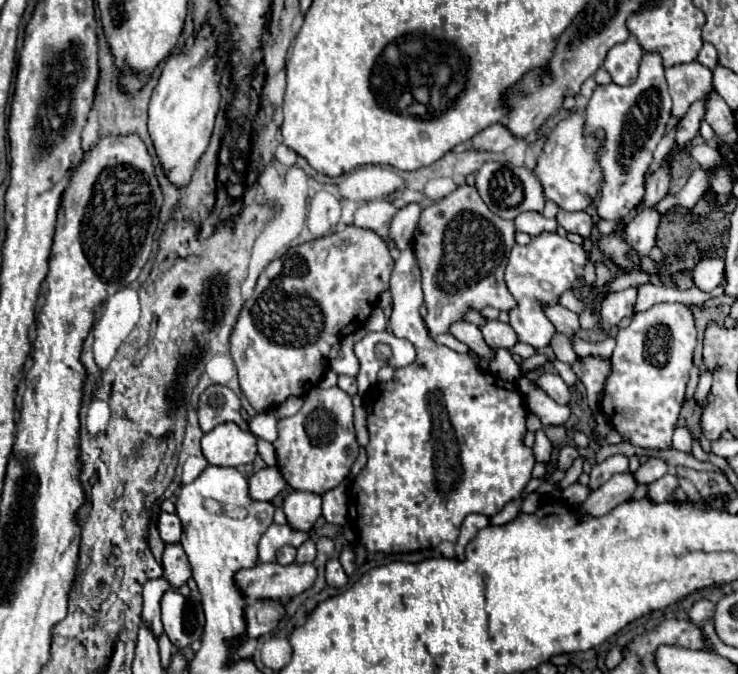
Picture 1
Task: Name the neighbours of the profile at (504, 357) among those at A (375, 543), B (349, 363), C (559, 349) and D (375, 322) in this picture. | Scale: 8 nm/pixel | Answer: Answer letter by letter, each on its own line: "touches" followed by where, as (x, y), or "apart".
A: touches (502, 379)
B: apart
C: apart
D: apart

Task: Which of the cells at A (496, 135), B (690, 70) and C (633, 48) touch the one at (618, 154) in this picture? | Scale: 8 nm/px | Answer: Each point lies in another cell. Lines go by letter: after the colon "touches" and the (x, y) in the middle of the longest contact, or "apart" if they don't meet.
A: apart
B: touches (668, 91)
C: touches (635, 78)

